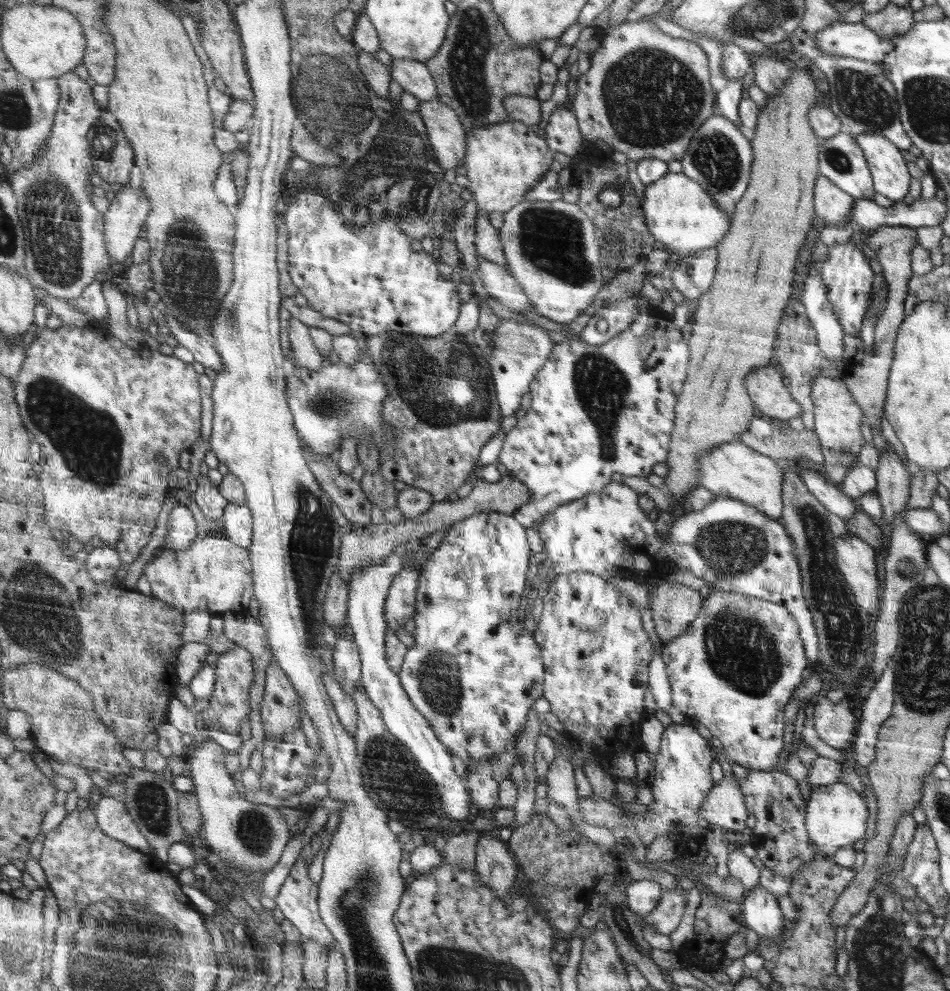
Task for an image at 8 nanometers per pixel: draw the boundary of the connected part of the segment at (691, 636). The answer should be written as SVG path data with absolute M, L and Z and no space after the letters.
M713 588L710 594L704 600L704 606L699 611L694 622L691 623L683 634L675 637L672 641L664 644L661 657L663 658L667 676L671 687L671 704L684 715L692 716L704 724L708 730L716 736L723 744L723 752L728 756L728 759L735 764L740 764L744 768L748 768L755 772L768 772L768 768L774 768L778 754L782 750L782 734L784 734L784 706L786 700L790 701L790 696L794 692L794 688L803 682L800 676L806 669L806 656L804 656L804 646L802 640L798 636L799 624L794 622L795 618L785 606L768 602L762 598L754 598L736 592L726 592L721 589Z

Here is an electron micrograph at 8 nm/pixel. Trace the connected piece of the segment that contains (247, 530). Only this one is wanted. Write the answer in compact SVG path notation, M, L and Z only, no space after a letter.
M230 503L222 518L228 537L242 548L248 549L252 543L253 522L249 508L244 504Z

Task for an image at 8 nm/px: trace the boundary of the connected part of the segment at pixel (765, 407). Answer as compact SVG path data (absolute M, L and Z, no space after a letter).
M760 366L747 377L748 394L759 415L780 421L802 416L802 407L782 384L782 376L772 366Z

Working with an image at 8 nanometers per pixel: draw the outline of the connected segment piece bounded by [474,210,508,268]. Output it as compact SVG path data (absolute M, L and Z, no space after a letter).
M478 210L474 235L476 235L474 246L478 255L498 266L504 268L508 266L504 251L502 251L499 231L490 224L488 213Z

